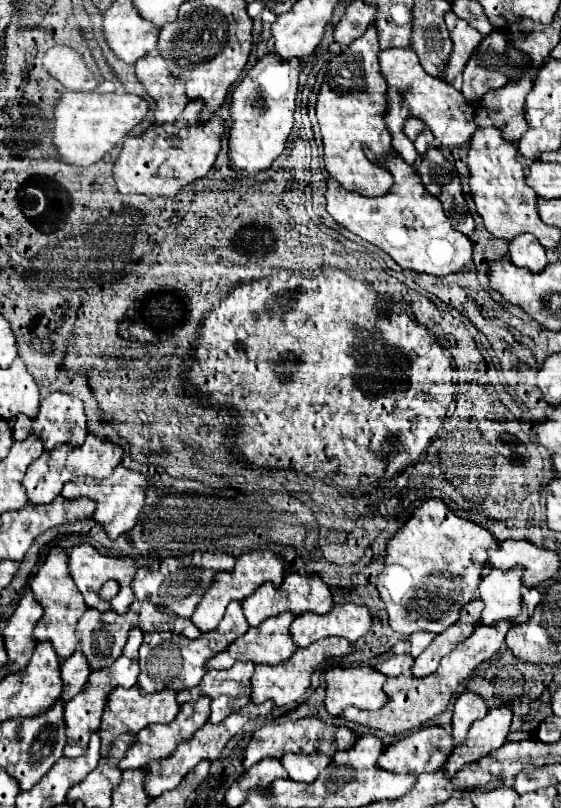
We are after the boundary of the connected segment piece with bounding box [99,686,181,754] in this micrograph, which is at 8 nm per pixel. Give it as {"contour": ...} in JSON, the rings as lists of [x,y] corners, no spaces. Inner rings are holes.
{"contour":[[[137,686],[133,688],[117,688],[109,694],[109,702],[105,706],[103,718],[101,718],[101,754],[109,754],[113,742],[117,740],[117,736],[121,736],[123,732],[133,732],[137,734],[139,730],[143,730],[145,726],[153,724],[153,722],[171,722],[177,714],[179,714],[179,702],[175,698],[175,690],[159,690],[157,694],[141,694],[141,690],[137,690]]]}

